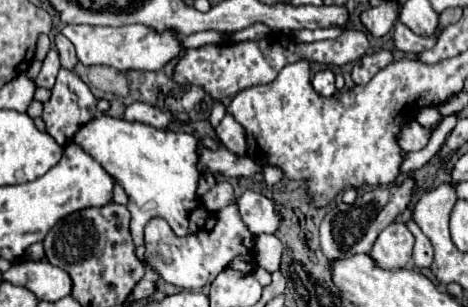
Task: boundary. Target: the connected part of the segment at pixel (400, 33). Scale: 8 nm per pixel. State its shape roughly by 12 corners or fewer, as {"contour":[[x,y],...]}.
{"contour":[[396,23],[394,45],[404,53],[432,49],[438,33],[416,35]]}

